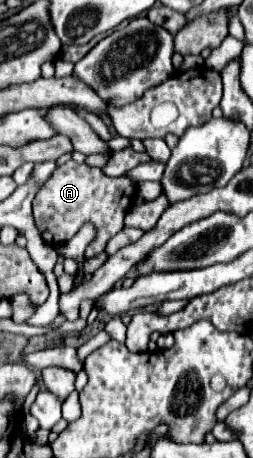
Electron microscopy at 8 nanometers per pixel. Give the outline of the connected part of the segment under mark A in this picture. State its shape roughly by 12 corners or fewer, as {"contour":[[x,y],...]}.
{"contour":[[68,160],[34,198],[48,244],[84,222],[88,258],[124,228],[136,184]]}

